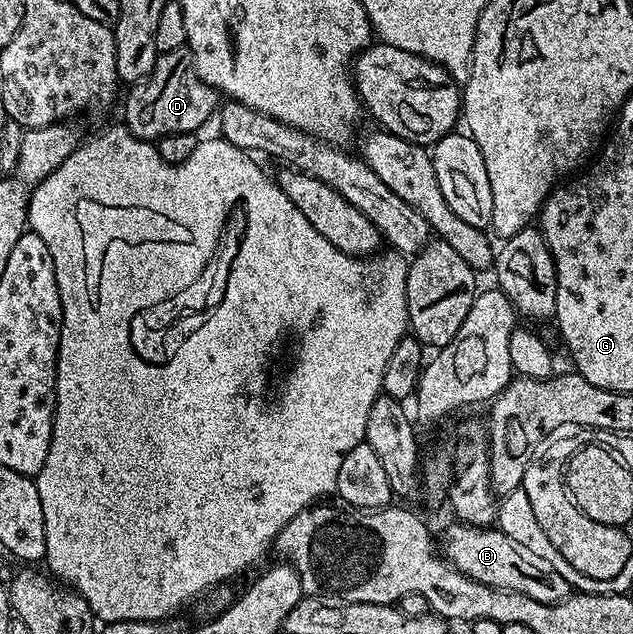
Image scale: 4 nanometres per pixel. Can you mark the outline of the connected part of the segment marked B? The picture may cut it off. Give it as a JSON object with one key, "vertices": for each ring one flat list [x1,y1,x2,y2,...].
{"vertices":[[454,524,441,538,441,553,452,566,457,567,465,576,493,588,505,588,509,592,521,592,521,596,530,596,541,600,541,604,557,604,570,598,573,591,565,576,550,570,545,563,537,560,525,548,520,548,514,540,509,540,505,532,498,528,484,528]]}

